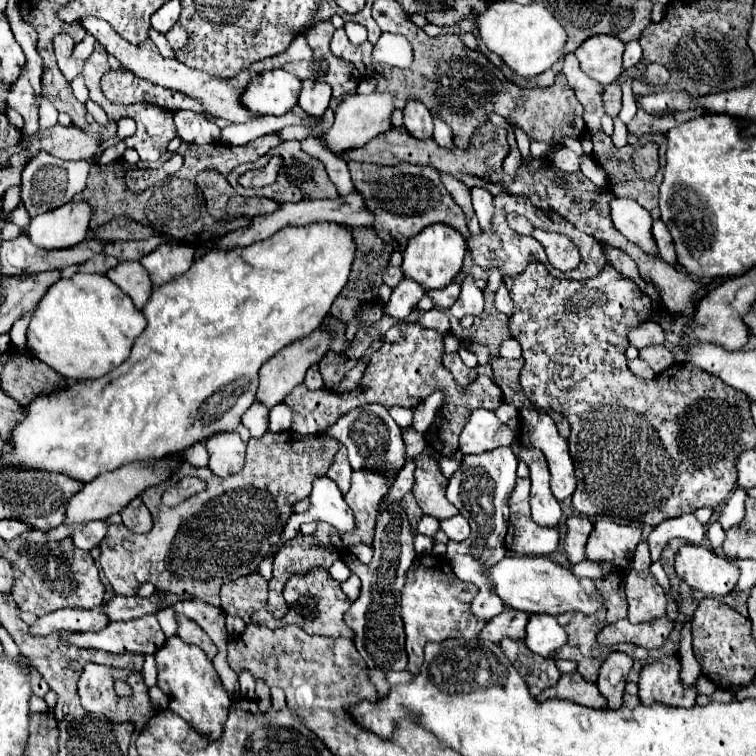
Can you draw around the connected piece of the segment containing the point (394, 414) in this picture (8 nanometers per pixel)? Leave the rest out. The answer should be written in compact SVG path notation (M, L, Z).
M390 407L388 413L390 413L390 417L398 423L398 427L402 427L402 429L412 425L412 413L414 413L414 411L404 409L404 407Z

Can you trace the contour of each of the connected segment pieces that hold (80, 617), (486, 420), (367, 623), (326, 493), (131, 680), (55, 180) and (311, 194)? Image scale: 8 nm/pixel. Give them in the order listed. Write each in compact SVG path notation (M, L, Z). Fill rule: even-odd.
M100 607L96 609L56 609L52 613L46 613L44 617L38 617L36 623L30 627L34 635L50 635L54 631L66 629L72 633L84 633L84 631L100 631L108 625L108 617Z
M476 409L460 433L462 453L486 453L500 445L512 445L512 431L488 409Z
M396 503L390 513L378 515L372 549L374 549L374 557L368 565L360 561L350 561L350 555L344 559L348 569L356 573L362 581L360 597L350 605L350 609L344 615L344 621L354 631L354 643L358 653L366 661L366 667L388 673L388 671L396 671L390 669L390 663L400 665L408 661L404 649L404 629L400 619L400 593L406 583L406 571L416 557L414 535L410 533L408 519L402 513L400 503Z
M328 477L314 479L314 487L310 493L310 509L302 515L292 515L288 519L286 529L282 533L282 541L288 541L298 533L298 521L324 521L336 527L340 533L352 533L356 523L352 509L344 501L340 489Z
M88 663L84 667L84 671L82 671L80 681L78 681L78 693L80 693L80 703L82 703L82 707L88 713L96 717L105 718L111 723L134 723L136 733L154 715L154 707L150 703L148 687L144 685L142 673L134 673L134 671L124 671L124 669L114 669L114 667L106 667L106 665ZM116 679L122 679L122 681L126 681L132 687L132 695L130 697L120 697L116 694L114 690Z
M40 153L32 161L28 161L28 165L22 171L22 205L26 207L26 213L30 215L30 219L72 201L72 197L86 187L90 165L98 157L100 155L94 155L88 161L62 161L48 153Z
M284 141L282 145L278 145L276 149L272 149L272 153L282 155L282 159L284 159L284 167L282 167L282 171L280 171L280 175L278 175L278 179L276 179L274 185L260 187L260 189L244 189L244 187L238 183L238 177L240 177L244 171L262 167L262 165L268 161L268 155L260 157L260 159L254 161L254 163L238 165L238 167L226 177L228 183L230 183L240 195L246 195L246 197L252 197L252 195L256 195L256 197L268 197L268 199L274 199L276 203L288 203L288 201L296 203L296 201L300 201L300 199L336 199L336 197L338 197L338 191L336 191L336 187L332 185L332 181L330 181L330 177L328 177L328 173L326 173L326 169L324 169L324 165L322 165L318 159L306 155L306 153L300 149L300 143L298 143L298 141Z

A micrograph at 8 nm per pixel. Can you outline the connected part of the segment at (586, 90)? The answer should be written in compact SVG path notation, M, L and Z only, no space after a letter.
M574 53L566 55L562 59L562 73L566 75L568 85L576 91L576 97L580 99L580 103L584 105L584 121L590 127L590 133L598 133L600 131L600 117L604 115L602 109L602 91L604 87L600 83L596 83L594 79L590 79L578 65L578 59Z

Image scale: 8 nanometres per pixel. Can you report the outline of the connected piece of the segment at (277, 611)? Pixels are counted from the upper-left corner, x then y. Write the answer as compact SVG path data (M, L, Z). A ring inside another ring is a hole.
M298 533L292 541L288 541L276 555L274 555L274 573L268 581L268 613L272 617L280 619L286 615L288 605L282 597L282 587L294 573L306 573L312 567L324 567L330 569L332 563L340 559L340 553L336 549L318 545L312 537Z

